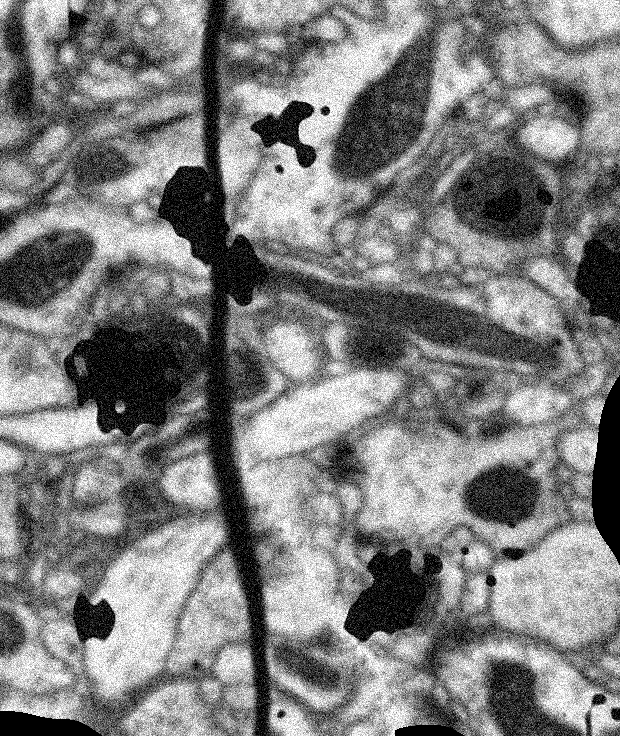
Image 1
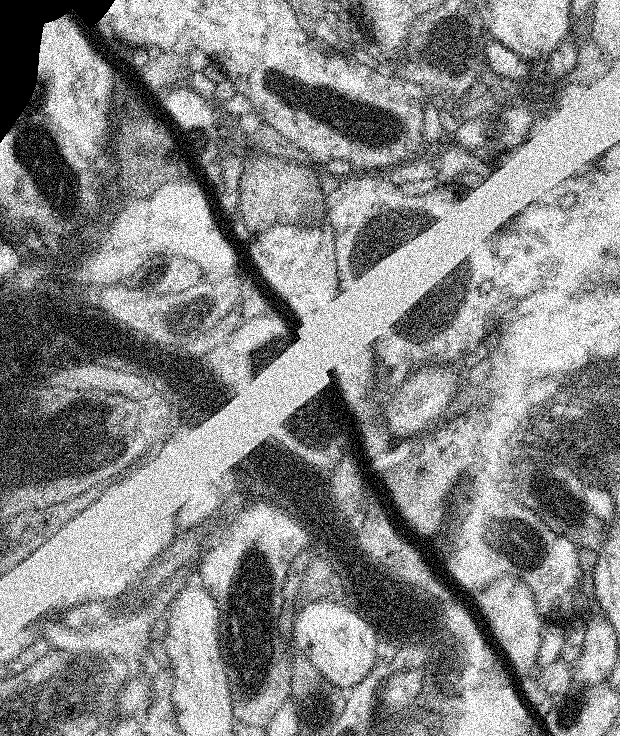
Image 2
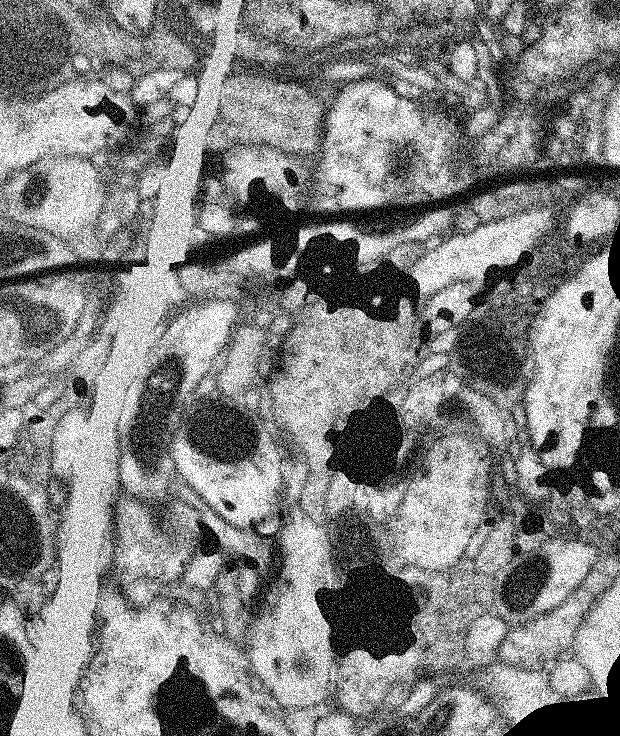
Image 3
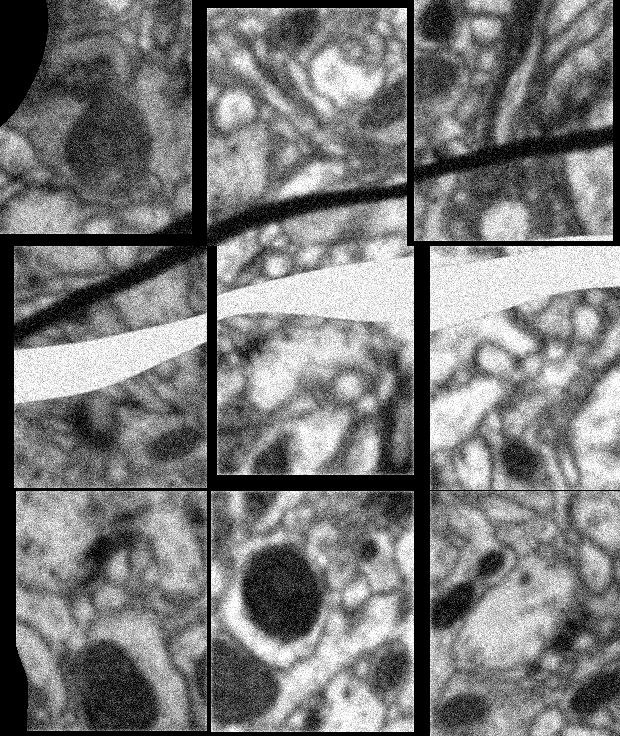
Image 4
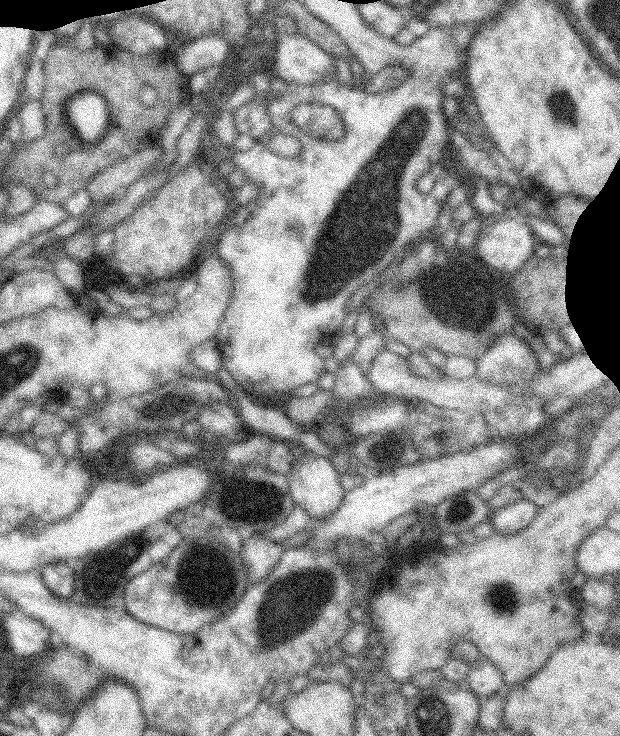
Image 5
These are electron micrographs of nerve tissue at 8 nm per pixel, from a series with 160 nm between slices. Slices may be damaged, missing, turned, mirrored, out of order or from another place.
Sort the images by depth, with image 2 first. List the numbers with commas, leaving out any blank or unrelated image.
2, 3, 4, 5, 1

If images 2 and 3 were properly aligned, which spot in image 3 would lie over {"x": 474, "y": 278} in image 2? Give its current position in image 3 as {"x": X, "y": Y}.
{"x": 455, "y": 154}

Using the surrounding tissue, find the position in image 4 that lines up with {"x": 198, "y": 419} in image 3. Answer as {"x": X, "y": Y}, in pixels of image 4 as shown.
{"x": 267, "y": 581}

